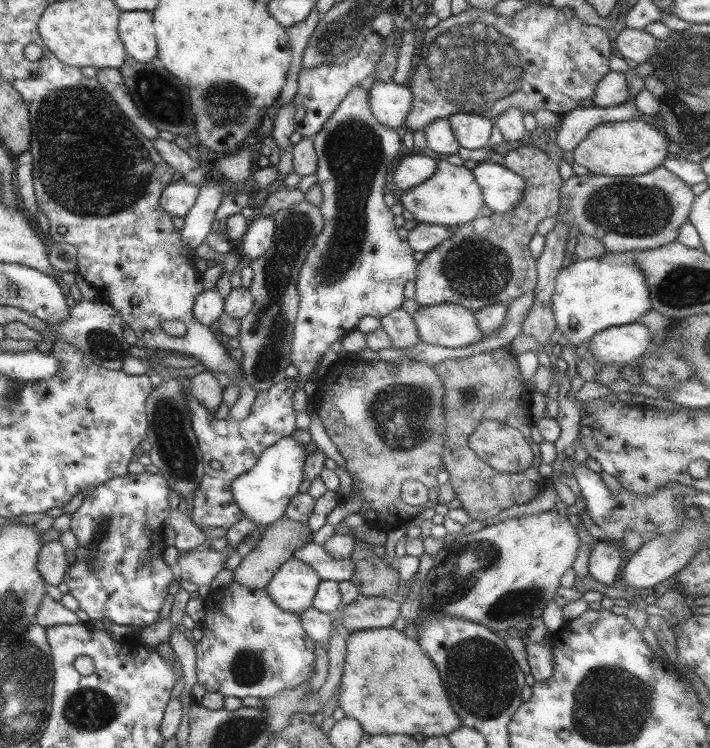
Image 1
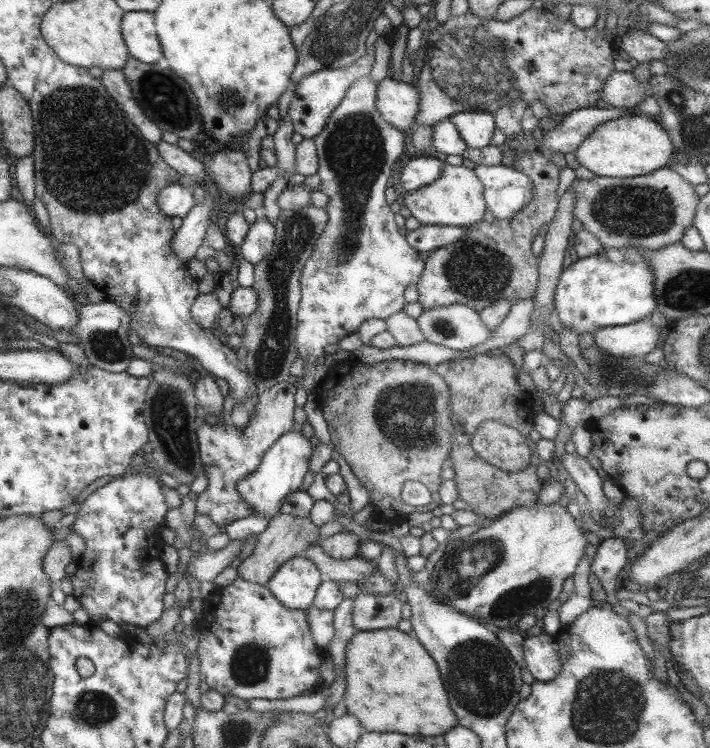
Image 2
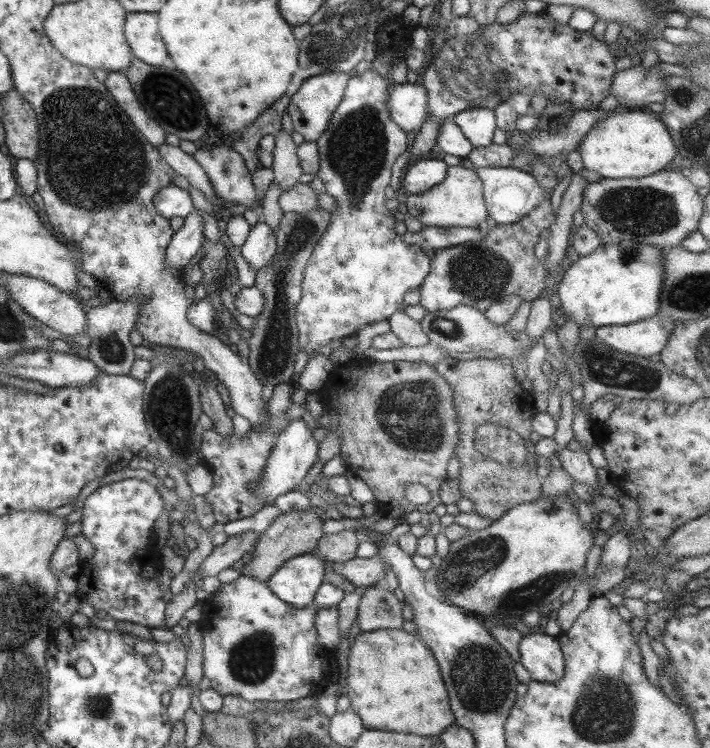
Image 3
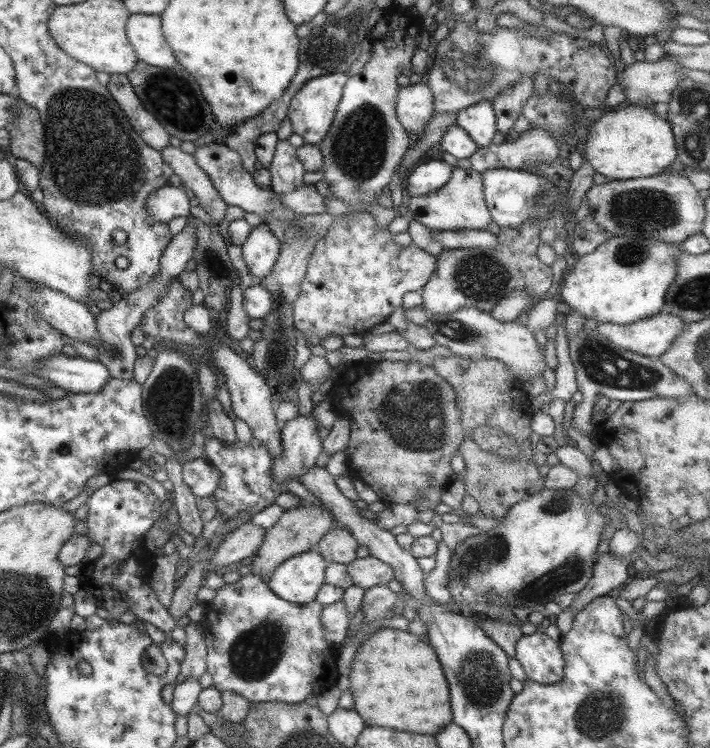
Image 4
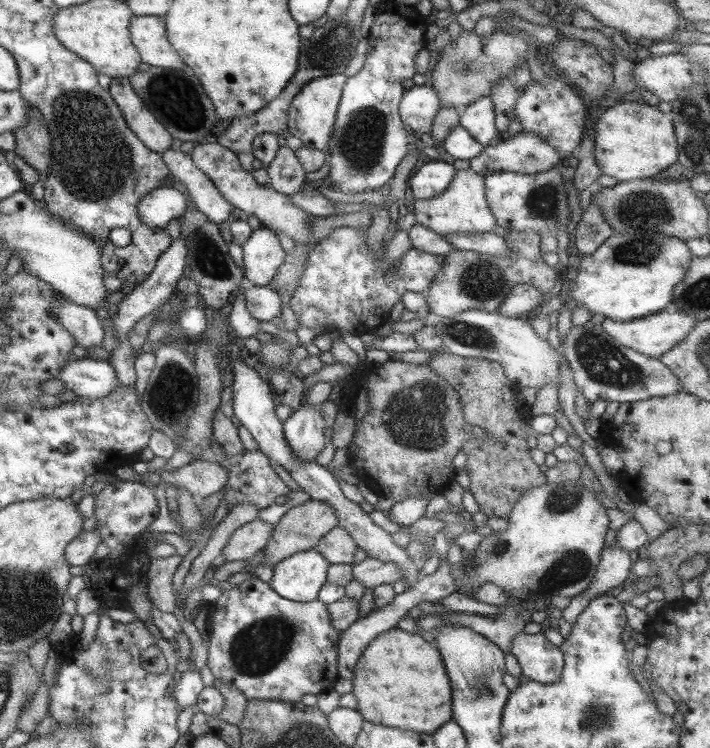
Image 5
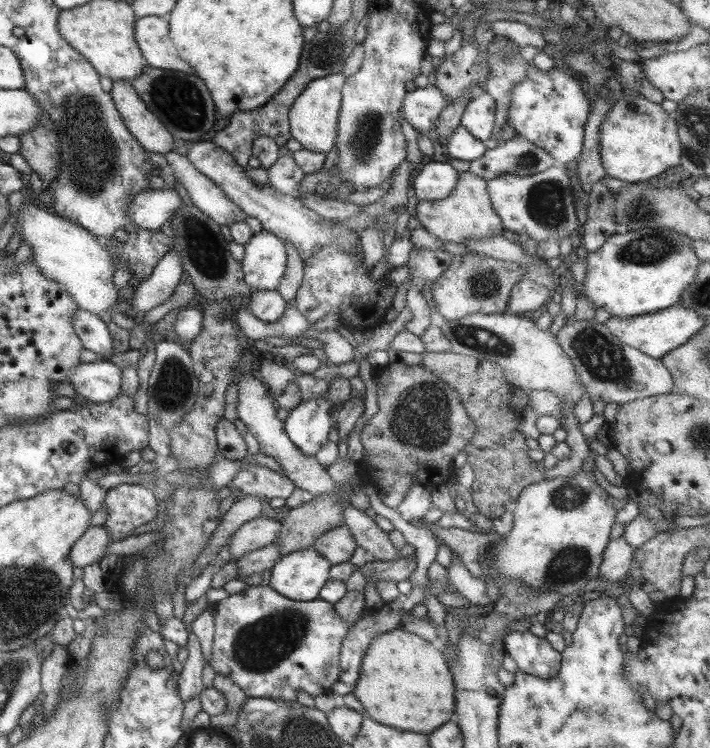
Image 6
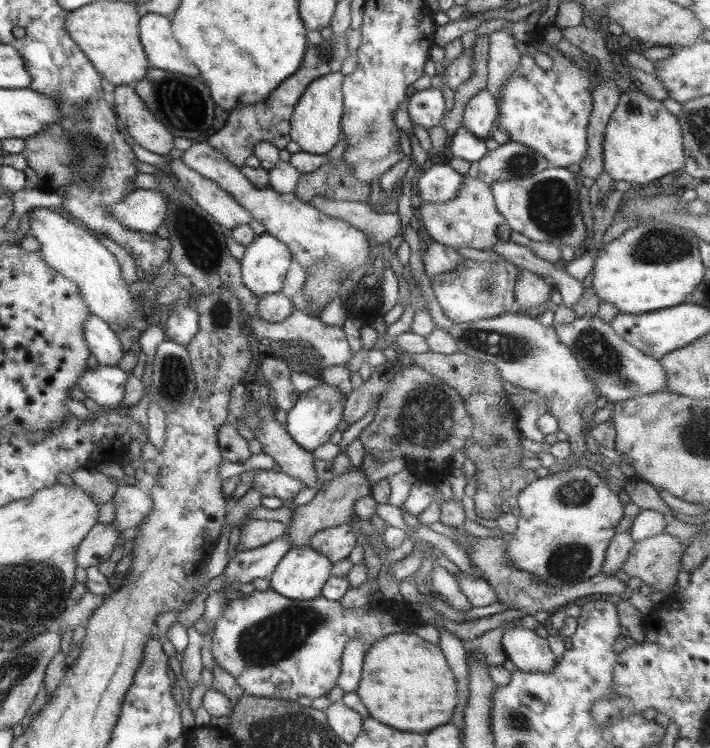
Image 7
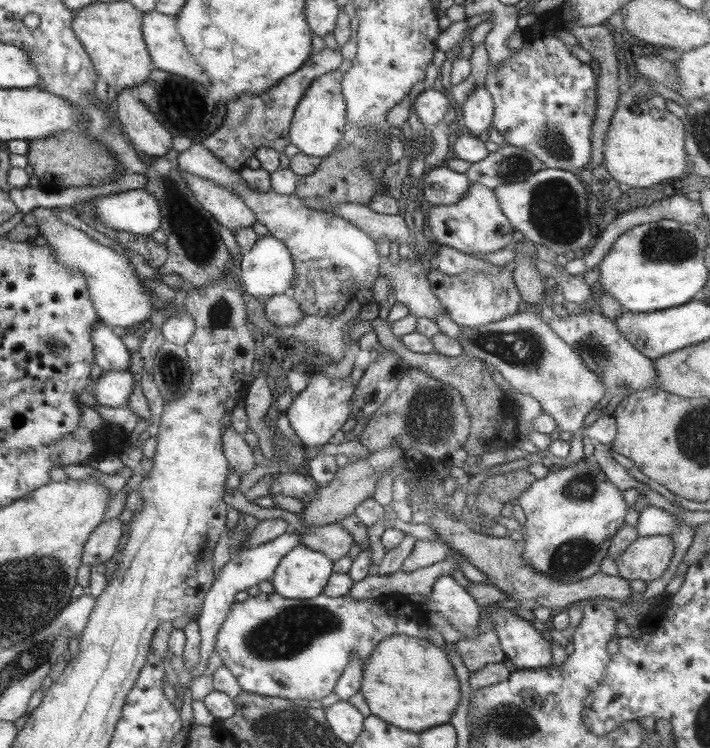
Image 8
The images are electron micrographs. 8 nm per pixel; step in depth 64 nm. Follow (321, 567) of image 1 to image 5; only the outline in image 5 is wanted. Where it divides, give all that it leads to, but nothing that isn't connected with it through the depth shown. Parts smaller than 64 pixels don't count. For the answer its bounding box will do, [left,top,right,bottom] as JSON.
[352,557,401,588]

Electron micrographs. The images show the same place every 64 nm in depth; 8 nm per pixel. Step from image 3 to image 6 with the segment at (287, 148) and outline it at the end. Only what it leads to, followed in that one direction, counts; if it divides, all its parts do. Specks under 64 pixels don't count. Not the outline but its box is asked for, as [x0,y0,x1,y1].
[266,152,305,197]

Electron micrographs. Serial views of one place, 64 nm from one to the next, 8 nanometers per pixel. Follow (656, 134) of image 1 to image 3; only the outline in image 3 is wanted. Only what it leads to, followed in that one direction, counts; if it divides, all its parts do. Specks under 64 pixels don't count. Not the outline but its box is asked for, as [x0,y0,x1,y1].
[578,108,676,178]

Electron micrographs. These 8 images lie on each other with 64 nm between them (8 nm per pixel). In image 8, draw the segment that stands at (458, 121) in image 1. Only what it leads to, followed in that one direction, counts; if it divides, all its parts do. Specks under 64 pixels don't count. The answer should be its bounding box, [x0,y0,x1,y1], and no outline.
[462,88,494,137]

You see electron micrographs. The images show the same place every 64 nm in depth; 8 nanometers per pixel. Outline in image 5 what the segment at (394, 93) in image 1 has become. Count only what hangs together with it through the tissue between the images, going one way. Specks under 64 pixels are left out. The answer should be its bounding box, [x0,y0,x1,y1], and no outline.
[398,86,439,139]

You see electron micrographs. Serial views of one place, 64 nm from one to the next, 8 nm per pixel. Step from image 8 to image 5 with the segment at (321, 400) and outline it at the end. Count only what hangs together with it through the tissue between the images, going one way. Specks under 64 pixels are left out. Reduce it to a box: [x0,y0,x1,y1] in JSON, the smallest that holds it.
[282,402,325,462]

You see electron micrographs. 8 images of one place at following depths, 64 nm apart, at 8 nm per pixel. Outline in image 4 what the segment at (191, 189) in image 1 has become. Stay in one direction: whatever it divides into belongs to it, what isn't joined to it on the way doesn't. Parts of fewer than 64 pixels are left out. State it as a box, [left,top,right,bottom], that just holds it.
[142,185,192,224]

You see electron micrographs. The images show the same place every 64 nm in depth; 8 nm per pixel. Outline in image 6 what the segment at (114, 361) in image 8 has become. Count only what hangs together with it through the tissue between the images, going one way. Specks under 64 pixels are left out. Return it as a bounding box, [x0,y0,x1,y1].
[70,309,112,358]

